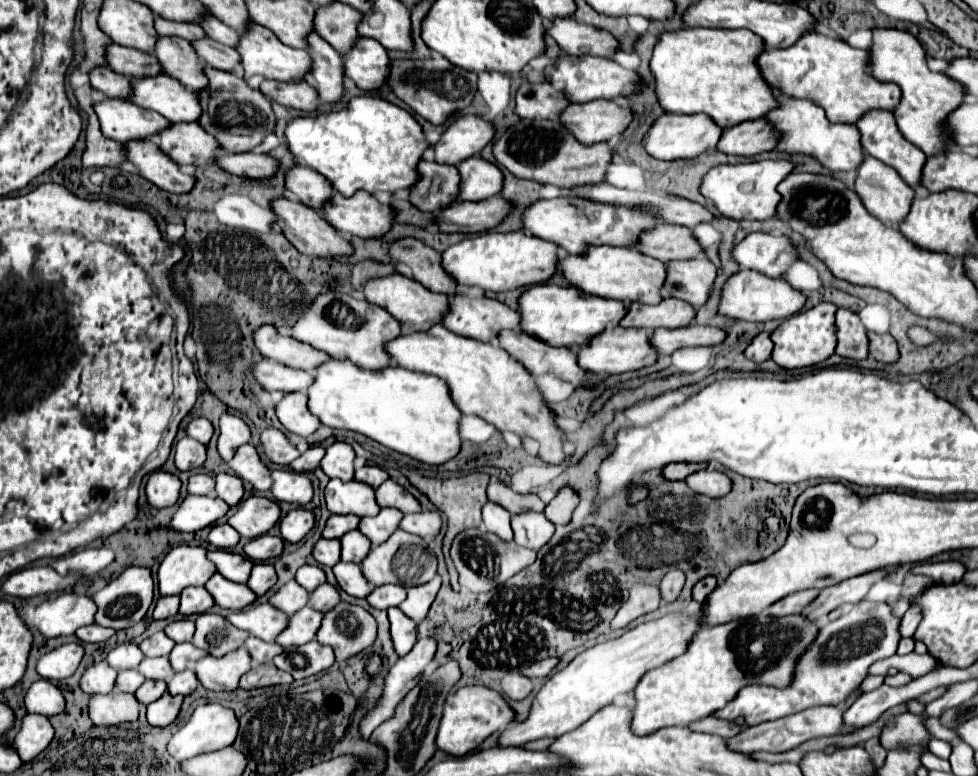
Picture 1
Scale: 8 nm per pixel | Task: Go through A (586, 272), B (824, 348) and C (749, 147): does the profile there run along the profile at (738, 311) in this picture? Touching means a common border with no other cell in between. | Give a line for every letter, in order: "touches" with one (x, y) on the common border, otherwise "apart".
A: apart
B: touches (791, 315)
C: apart

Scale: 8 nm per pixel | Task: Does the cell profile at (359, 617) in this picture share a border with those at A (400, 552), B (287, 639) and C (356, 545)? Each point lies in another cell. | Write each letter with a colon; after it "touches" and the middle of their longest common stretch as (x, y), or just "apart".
A: apart
B: touches (320, 625)
C: apart

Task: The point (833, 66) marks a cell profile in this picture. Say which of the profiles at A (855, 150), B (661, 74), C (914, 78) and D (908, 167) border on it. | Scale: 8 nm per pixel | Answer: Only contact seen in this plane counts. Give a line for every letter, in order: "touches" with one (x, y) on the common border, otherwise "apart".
A: touches (819, 106)
B: touches (762, 72)
C: touches (884, 81)
D: touches (875, 110)

